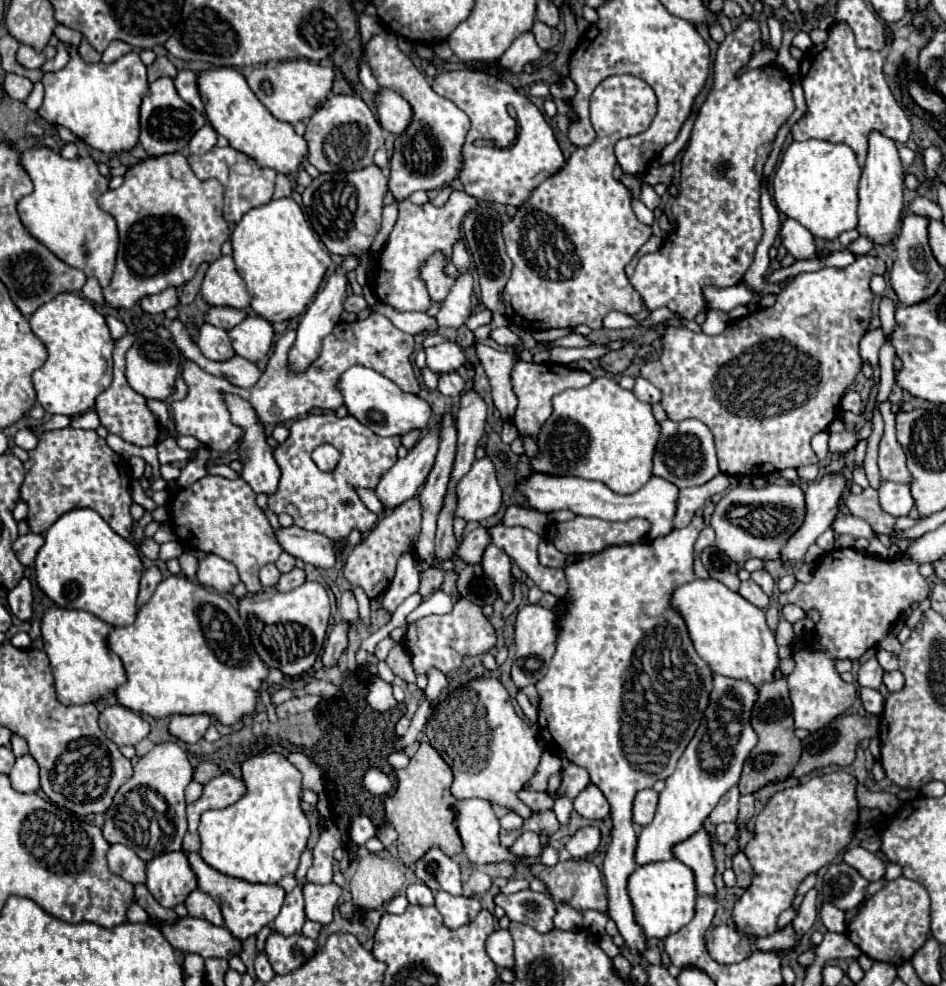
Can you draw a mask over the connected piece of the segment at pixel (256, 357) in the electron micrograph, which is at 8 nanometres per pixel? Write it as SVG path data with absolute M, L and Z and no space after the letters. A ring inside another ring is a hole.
M248 315L242 323L228 331L228 337L240 357L256 363L270 351L274 331L266 319L258 315Z

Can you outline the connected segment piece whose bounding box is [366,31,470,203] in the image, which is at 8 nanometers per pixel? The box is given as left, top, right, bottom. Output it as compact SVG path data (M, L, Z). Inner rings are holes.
M382 31L370 39L366 45L366 57L378 85L396 91L412 107L412 121L404 133L396 137L394 153L390 157L388 189L396 203L408 199L414 191L430 191L450 185L454 179L458 179L464 167L462 147L470 131L468 115L450 99L444 99L432 91L426 77L414 67L410 57L398 49L398 37L390 31Z

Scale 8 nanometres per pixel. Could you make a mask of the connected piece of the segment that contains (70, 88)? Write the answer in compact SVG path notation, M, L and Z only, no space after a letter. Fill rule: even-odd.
M68 47L70 61L64 69L56 73L46 73L42 85L46 89L44 103L38 109L38 115L52 123L70 129L90 147L104 153L122 153L130 151L138 143L138 109L140 99L148 91L146 65L140 61L136 51L120 57L114 63L86 63L78 47Z

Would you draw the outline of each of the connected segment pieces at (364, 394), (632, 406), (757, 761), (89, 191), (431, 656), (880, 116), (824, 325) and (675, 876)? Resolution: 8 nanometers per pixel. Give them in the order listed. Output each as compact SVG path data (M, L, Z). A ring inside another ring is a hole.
M362 365L350 367L340 375L336 387L342 393L348 415L356 417L362 425L372 429L376 435L384 435L384 437L406 435L412 429L426 429L428 425L430 405L412 393L404 393L400 387L396 387L396 383L376 373L374 369Z
M598 377L582 389L566 389L554 395L552 407L554 411L550 419L542 425L536 437L538 455L530 459L530 471L556 477L582 477L582 479L602 481L612 491L622 495L636 493L652 477L652 455L656 439L660 435L660 427L652 415L652 407L636 399L632 391L622 389L614 379Z
M778 679L778 681L770 681L764 683L760 687L758 693L758 703L754 707L754 715L752 715L752 727L758 733L758 745L752 751L750 759L744 765L742 777L740 777L740 793L756 793L758 789L762 789L768 783L778 783L784 781L792 775L792 769L796 767L800 753L802 753L802 743L800 739L794 735L794 719L792 719L792 703L788 697L788 687L786 687L786 679ZM768 703L768 721L764 715Z
M32 147L22 153L20 165L30 175L34 191L16 205L28 233L48 247L60 261L80 269L86 277L96 277L100 287L108 287L118 251L118 229L110 213L98 207L98 197L108 191L110 177L100 175L92 157L64 159L48 147Z
M460 599L448 615L428 615L416 621L410 625L406 635L406 651L416 673L428 673L430 667L436 667L442 673L458 671L466 655L486 653L494 643L496 637L492 625L482 615L482 609L474 603L468 603L468 599Z
M834 23L828 29L828 39L806 51L800 61L800 75L808 111L790 129L796 141L824 139L830 143L846 143L854 149L860 167L865 165L870 131L891 139L896 137L896 143L908 141L912 125L884 81L880 53L858 49L848 23Z
M860 255L844 269L822 267L814 273L800 273L782 289L774 307L758 309L738 321L730 321L718 337L668 325L660 359L646 363L640 375L662 391L660 403L670 421L694 417L708 425L714 435L718 467L724 475L758 477L788 467L800 469L818 463L810 439L828 429L836 419L840 399L862 367L858 341L870 323L874 299L870 279L874 273L884 271L886 265L880 257Z
M678 859L640 865L628 877L628 897L632 901L634 917L642 927L642 933L648 939L664 939L684 927L694 915L696 885L692 871L688 871L688 867L684 867L684 863L680 863Z

